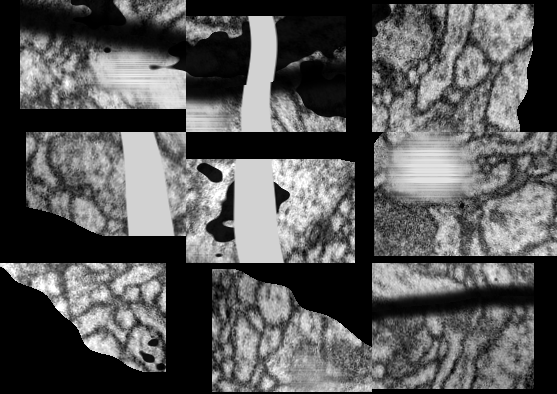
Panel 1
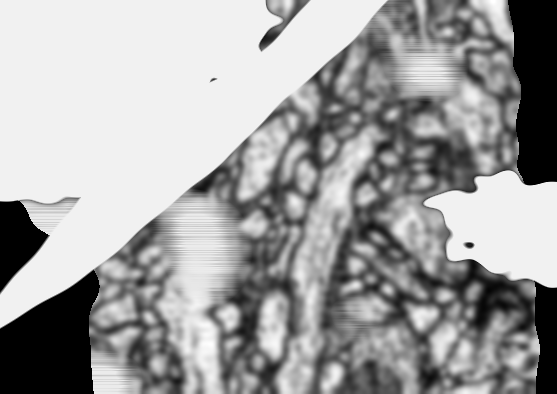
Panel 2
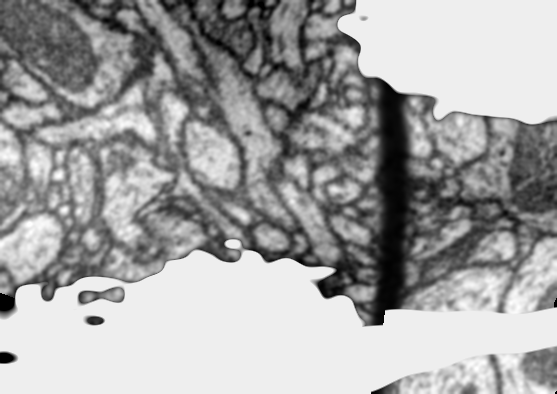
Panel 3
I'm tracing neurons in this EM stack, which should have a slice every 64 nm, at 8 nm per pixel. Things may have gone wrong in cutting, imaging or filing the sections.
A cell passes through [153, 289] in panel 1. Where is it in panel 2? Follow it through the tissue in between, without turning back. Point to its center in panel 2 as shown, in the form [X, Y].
[424, 181]

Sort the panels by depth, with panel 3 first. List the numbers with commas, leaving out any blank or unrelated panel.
3, 1, 2

